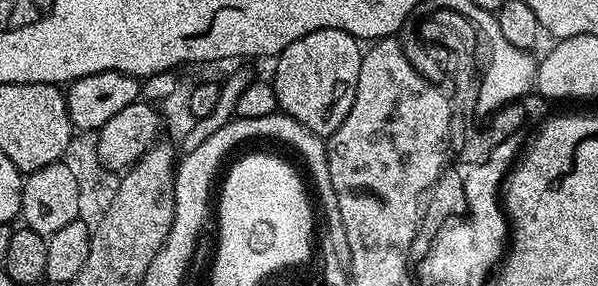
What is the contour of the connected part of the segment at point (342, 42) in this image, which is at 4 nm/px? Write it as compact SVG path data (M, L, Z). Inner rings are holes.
M323 29L302 35L275 58L276 74L270 77L278 95L279 112L290 115L310 131L325 139L331 137L350 115L358 87L362 45L341 29Z

